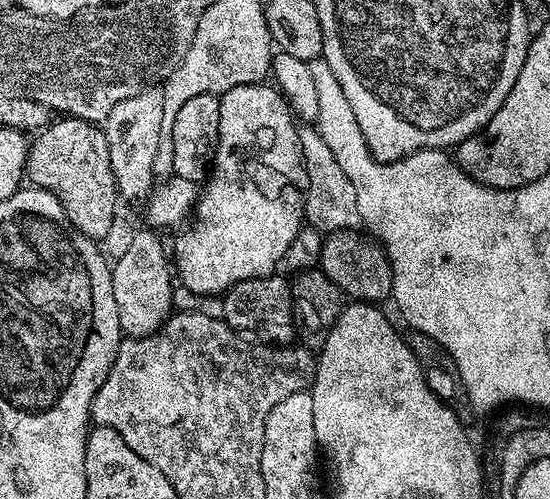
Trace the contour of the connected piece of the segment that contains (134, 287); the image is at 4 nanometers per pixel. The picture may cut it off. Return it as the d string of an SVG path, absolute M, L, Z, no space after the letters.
M136 229L132 246L127 249L125 256L114 259L111 266L119 329L127 338L144 338L146 334L155 333L173 313L173 262L168 251L167 254L163 251L162 240L150 234L155 232L147 230Z

